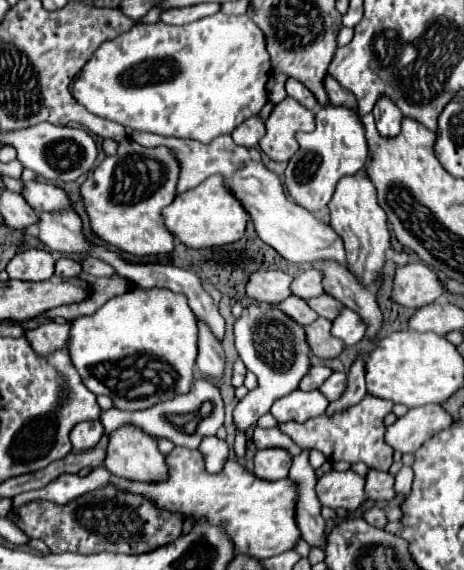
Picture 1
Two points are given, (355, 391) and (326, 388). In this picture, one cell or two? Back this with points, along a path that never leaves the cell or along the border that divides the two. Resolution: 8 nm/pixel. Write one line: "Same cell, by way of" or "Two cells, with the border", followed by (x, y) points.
Two cells, with the border (329, 402), (338, 400), (338, 398), (344, 393), (344, 390), (347, 386), (347, 373)

